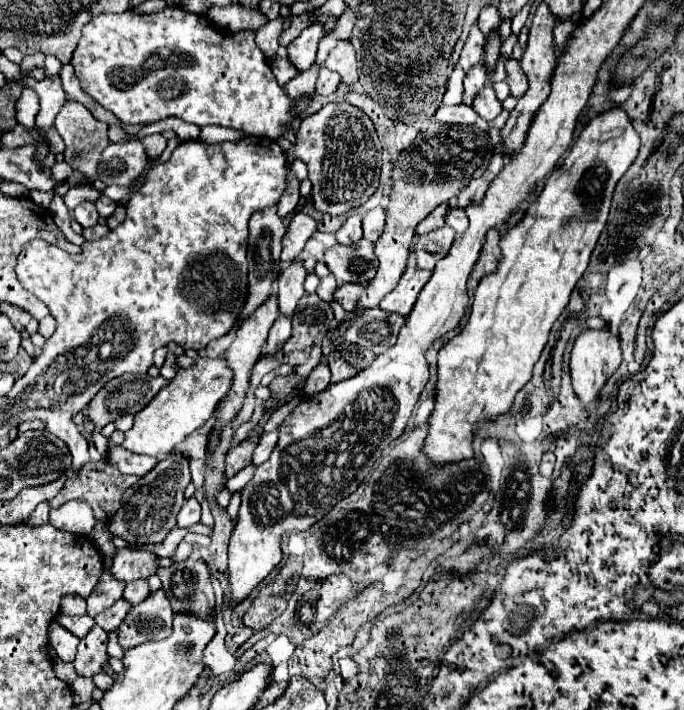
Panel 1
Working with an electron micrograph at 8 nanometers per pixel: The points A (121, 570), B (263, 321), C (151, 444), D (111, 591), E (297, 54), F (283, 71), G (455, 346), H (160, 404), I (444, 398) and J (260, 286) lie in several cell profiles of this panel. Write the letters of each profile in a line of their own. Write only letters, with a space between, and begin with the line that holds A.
A
B
C H
D
E
F
G I
J

